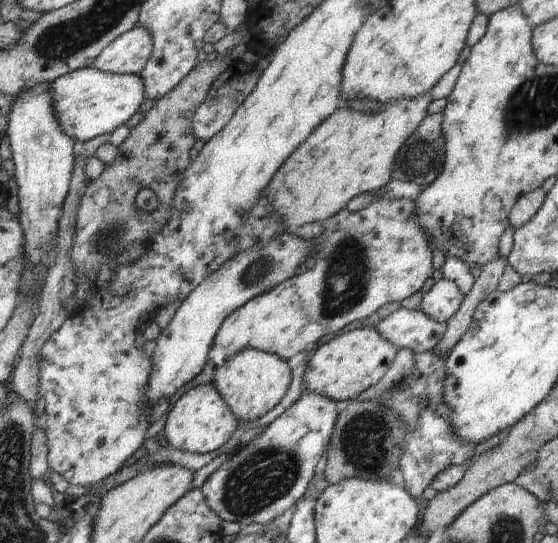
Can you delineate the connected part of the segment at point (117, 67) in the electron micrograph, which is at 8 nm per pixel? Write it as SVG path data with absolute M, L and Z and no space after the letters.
M139 25L112 41L94 61L93 67L112 74L139 73L153 49L153 40Z

